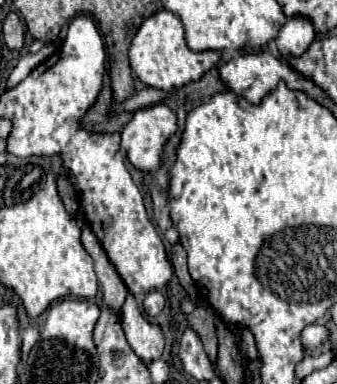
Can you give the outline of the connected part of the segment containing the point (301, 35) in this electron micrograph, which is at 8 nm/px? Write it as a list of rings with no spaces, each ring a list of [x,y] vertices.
[[[291,17],[279,31],[275,43],[277,49],[283,55],[303,55],[307,51],[307,47],[311,45],[311,41],[315,39],[315,31],[313,25],[307,17]]]

